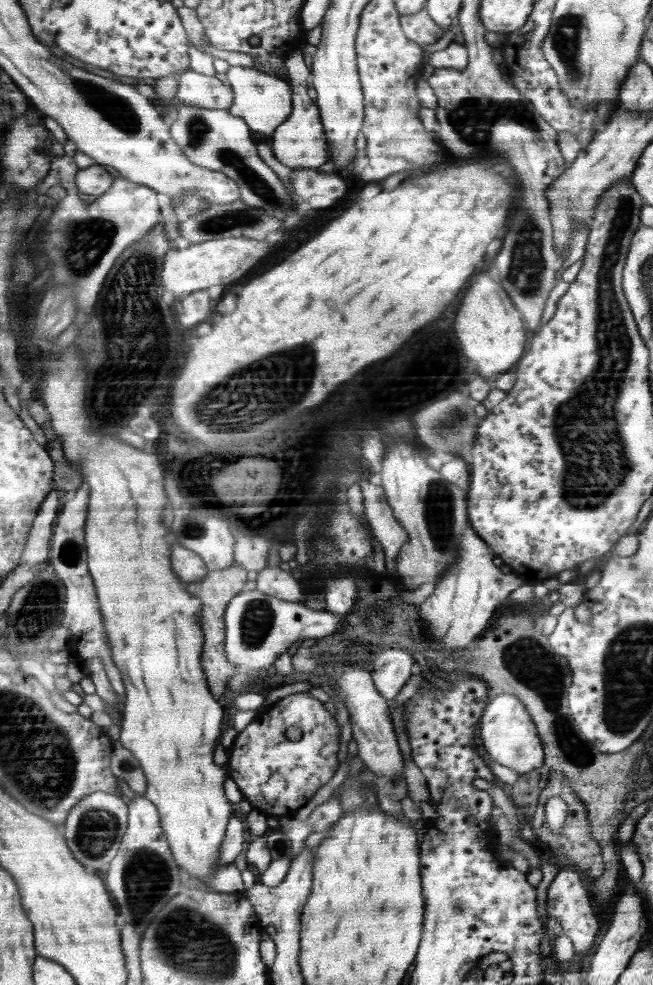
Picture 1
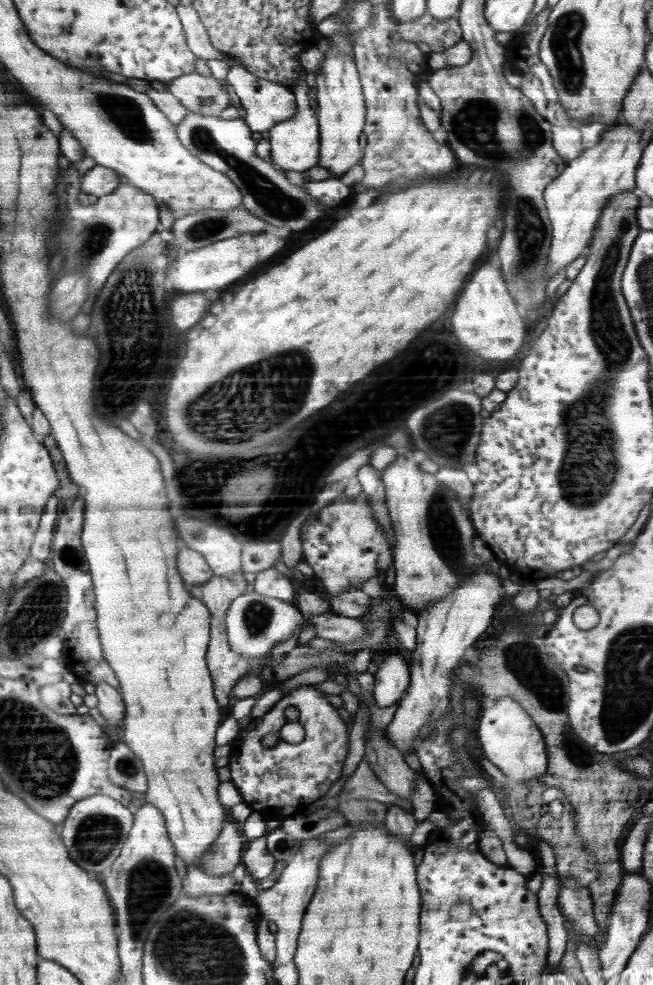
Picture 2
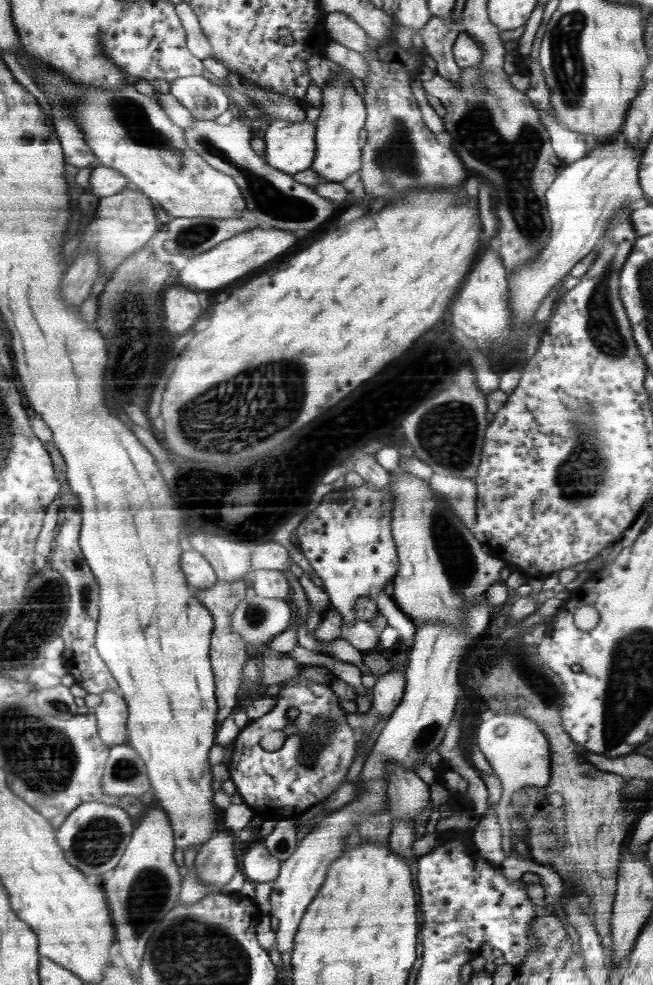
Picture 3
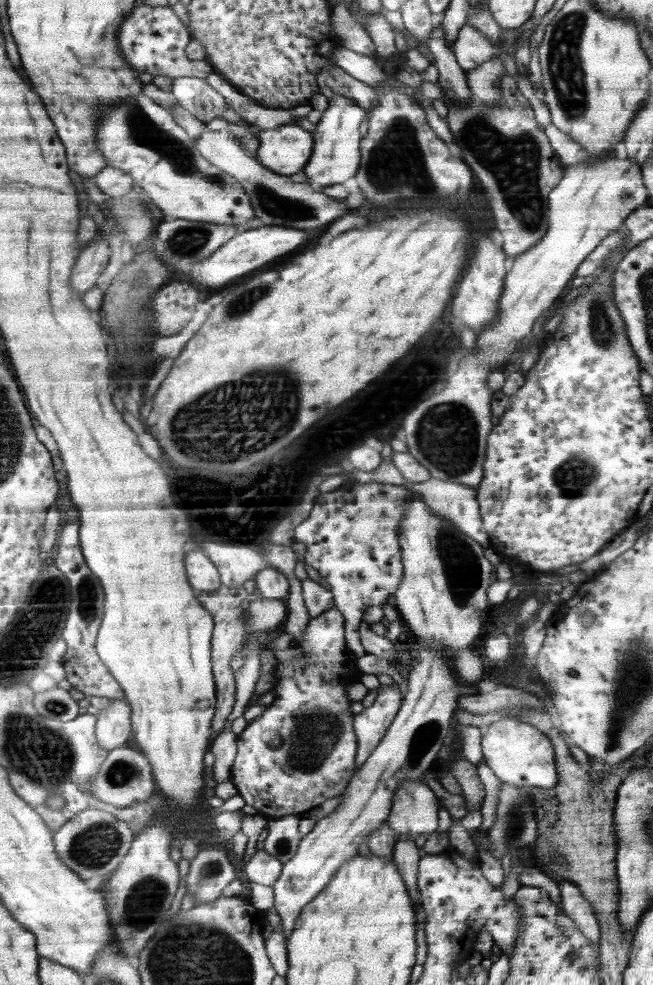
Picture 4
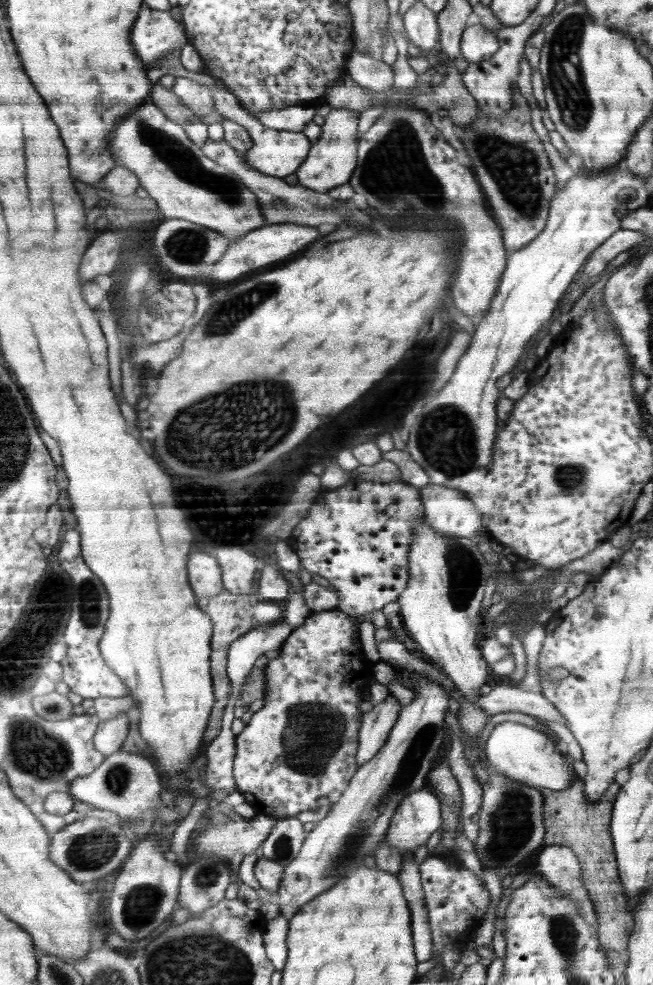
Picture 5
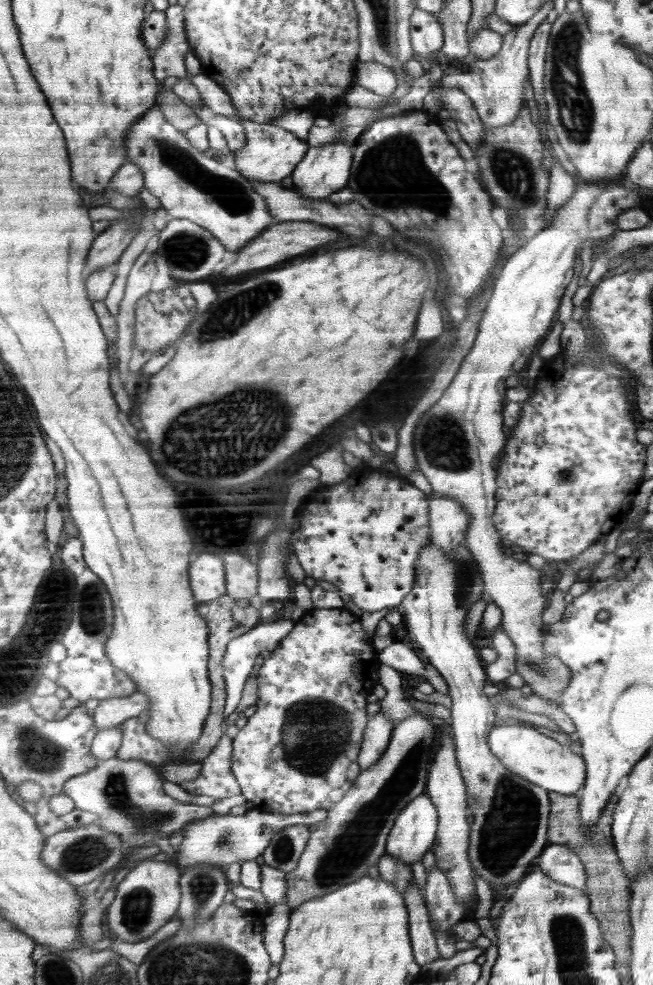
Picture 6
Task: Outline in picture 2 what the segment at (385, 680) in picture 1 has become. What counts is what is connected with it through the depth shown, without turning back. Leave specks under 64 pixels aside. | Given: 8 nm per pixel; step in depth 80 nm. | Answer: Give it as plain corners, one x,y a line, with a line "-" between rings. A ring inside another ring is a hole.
404,650
378,662
373,697
379,708
388,708
400,700
411,684
410,663
409,654

